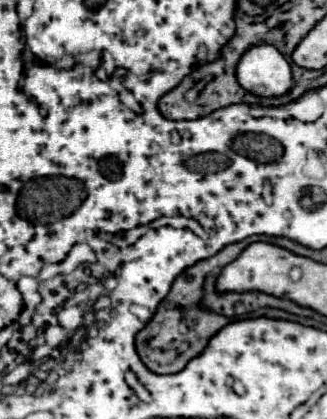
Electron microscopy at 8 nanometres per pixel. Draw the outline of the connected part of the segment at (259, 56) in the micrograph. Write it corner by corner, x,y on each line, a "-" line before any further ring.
258,45
238,61
238,83
258,97
282,97
292,89
292,69
278,49

